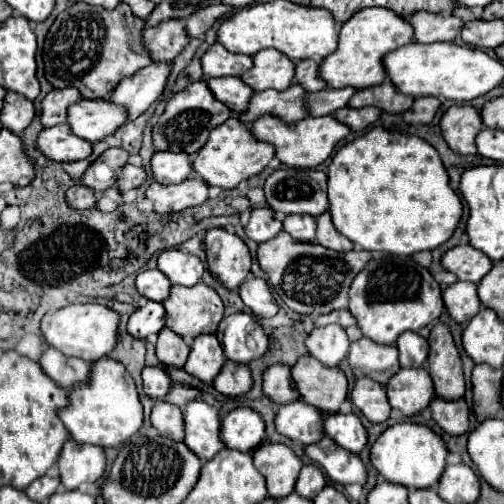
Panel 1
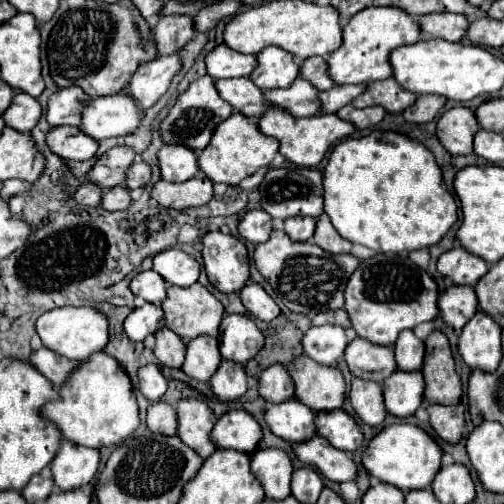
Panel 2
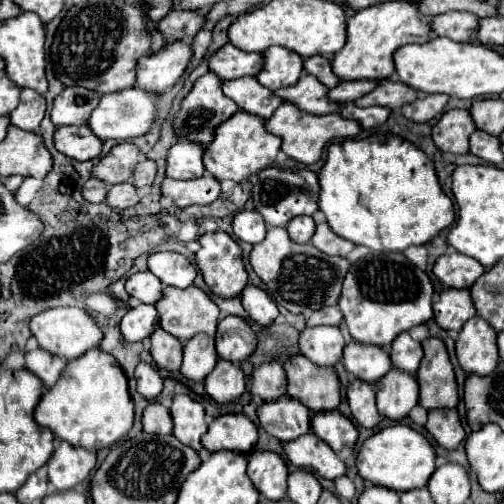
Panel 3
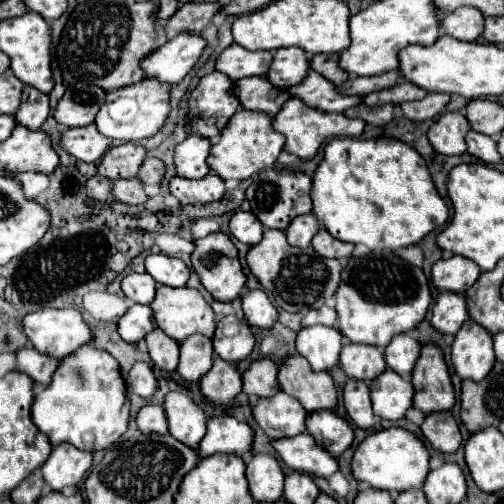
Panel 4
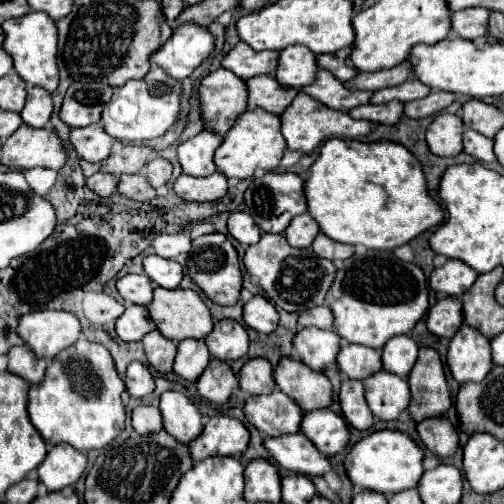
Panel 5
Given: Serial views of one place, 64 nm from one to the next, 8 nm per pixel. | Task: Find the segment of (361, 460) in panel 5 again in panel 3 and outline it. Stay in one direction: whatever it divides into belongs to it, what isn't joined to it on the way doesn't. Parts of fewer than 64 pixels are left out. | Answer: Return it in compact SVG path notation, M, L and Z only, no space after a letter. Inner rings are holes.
M394 424L376 432L362 444L356 464L364 480L388 488L392 484L410 484L398 488L400 492L406 492L408 488L412 488L412 484L428 484L432 472L436 470L436 452L430 440L422 436L418 430L404 424Z

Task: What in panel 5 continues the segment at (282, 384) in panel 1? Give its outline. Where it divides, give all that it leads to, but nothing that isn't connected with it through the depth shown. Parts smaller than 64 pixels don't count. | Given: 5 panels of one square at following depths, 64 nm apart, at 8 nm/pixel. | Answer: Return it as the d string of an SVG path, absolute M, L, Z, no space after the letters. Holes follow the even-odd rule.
M264 358L248 360L240 370L240 390L246 396L270 394L272 390L276 390L272 372L274 372L274 368L268 360L264 360Z

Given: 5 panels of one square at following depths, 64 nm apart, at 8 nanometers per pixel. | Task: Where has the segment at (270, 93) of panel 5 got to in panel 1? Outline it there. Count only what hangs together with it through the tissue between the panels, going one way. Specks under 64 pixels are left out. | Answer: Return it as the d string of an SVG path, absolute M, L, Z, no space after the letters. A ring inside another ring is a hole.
M204 78L210 92L226 104L232 112L244 112L244 102L252 96L252 88L246 88L240 78Z

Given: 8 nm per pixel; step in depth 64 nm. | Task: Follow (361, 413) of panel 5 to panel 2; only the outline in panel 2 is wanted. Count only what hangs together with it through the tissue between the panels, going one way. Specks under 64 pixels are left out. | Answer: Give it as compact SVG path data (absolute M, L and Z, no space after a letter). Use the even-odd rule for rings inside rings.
M362 378L352 380L350 404L354 406L356 414L370 426L382 424L382 420L388 414L384 408L382 386L372 382L372 380L362 380Z

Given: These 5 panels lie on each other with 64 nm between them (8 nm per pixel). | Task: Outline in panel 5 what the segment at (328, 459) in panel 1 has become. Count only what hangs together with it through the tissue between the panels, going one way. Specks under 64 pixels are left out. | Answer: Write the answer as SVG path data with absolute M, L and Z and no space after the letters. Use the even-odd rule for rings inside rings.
M302 432L264 438L264 446L272 454L272 458L286 470L306 476L324 476L332 470L330 460Z

